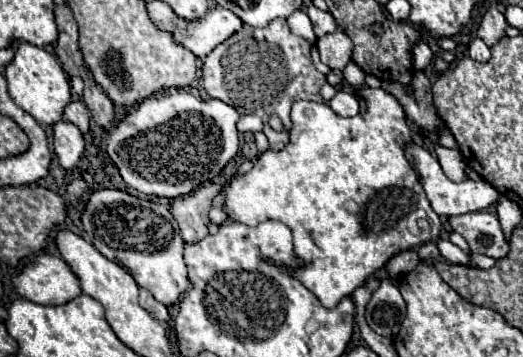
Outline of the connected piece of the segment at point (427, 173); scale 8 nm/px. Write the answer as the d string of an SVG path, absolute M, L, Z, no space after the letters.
M408 143L408 145L406 145L406 159L408 159L408 163L416 169L418 177L420 177L420 183L422 183L422 187L424 187L424 191L426 191L426 197L428 197L432 209L434 209L438 215L448 217L448 215L460 215L460 213L470 213L470 211L482 211L482 209L486 209L486 207L490 207L490 205L496 205L498 199L500 199L500 193L498 193L492 185L488 185L486 181L482 181L482 179L478 179L478 181L466 179L466 181L462 181L462 183L450 181L450 179L444 175L444 171L442 171L438 159L432 157L426 149L422 149L422 147L416 145L416 143Z

